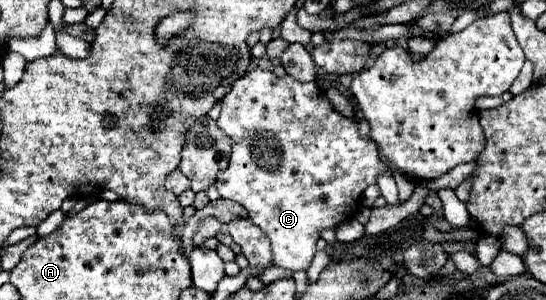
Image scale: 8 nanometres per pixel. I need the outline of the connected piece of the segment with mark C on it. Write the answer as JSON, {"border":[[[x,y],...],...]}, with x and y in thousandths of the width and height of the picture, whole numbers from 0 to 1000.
{"border":[[[458,233],[451,240],[443,260],[436,260],[421,307],[403,333],[407,347],[407,373],[403,373],[403,393],[399,393],[399,420],[410,433],[410,447],[421,453],[425,467],[425,513],[421,513],[421,553],[414,567],[407,567],[399,580],[399,600],[396,600],[396,627],[403,640],[403,660],[414,660],[414,667],[429,667],[436,680],[443,680],[451,700],[454,700],[454,720],[458,733],[476,753],[487,787],[495,793],[498,807],[498,873],[495,887],[505,887],[505,893],[520,893],[520,900],[531,900],[531,907],[546,907],[546,900],[564,900],[575,847],[579,847],[579,807],[582,807],[582,787],[590,767],[597,760],[615,760],[623,740],[634,740],[641,727],[652,720],[652,707],[659,700],[659,667],[663,667],[663,640],[670,620],[678,613],[689,613],[689,593],[696,580],[718,580],[718,567],[696,533],[692,520],[692,487],[685,480],[685,467],[678,460],[667,460],[656,447],[656,407],[645,400],[645,393],[634,393],[626,387],[623,373],[615,373],[608,360],[608,347],[601,340],[597,327],[597,307],[586,300],[586,287],[579,273],[546,273],[538,267],[535,253],[520,253],[520,260],[509,260],[505,247],[498,240],[487,240],[487,233]]]}

